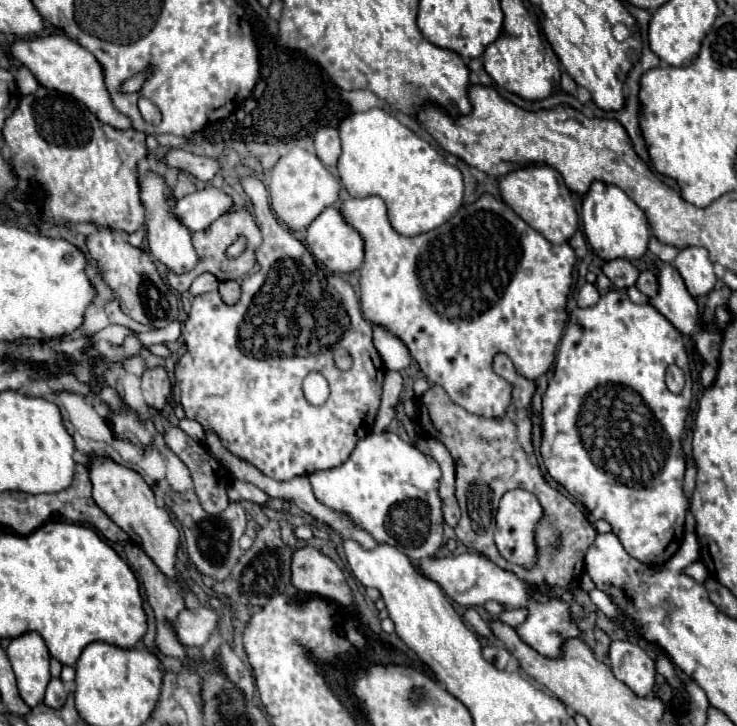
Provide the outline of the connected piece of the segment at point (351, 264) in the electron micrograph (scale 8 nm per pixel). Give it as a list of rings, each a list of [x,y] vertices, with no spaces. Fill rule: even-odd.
[[[327,207],[309,227],[307,227],[307,245],[317,261],[321,261],[333,273],[351,273],[363,263],[363,239],[359,233],[345,223],[337,207]]]

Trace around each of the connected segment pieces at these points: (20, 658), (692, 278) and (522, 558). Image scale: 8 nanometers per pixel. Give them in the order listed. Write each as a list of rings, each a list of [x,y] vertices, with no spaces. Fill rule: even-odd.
[[[25,633],[13,639],[7,647],[7,657],[13,663],[17,689],[21,699],[33,709],[43,703],[49,685],[49,649],[41,635]]]
[[[685,247],[679,251],[679,255],[673,261],[673,267],[683,277],[687,291],[693,297],[707,295],[715,287],[715,273],[713,263],[709,261],[709,253],[705,247]]]
[[[513,489],[513,491],[507,491],[503,495],[503,499],[499,503],[499,509],[497,509],[497,515],[495,515],[495,521],[497,521],[495,545],[507,561],[511,561],[515,565],[521,565],[525,569],[529,569],[537,563],[539,551],[537,551],[537,543],[535,543],[535,529],[537,529],[539,521],[543,519],[543,515],[545,513],[543,513],[541,503],[529,491]]]

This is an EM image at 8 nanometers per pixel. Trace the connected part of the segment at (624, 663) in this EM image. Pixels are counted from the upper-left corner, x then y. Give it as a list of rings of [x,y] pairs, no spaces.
[[[613,641],[609,647],[611,671],[635,695],[645,697],[655,685],[653,659],[631,641]]]

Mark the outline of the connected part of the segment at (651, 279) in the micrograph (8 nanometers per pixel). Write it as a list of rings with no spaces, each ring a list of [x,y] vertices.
[[[641,271],[641,275],[639,275],[635,287],[637,287],[641,293],[645,293],[647,297],[653,299],[653,295],[657,295],[657,291],[659,291],[657,275],[653,275],[651,271]]]

